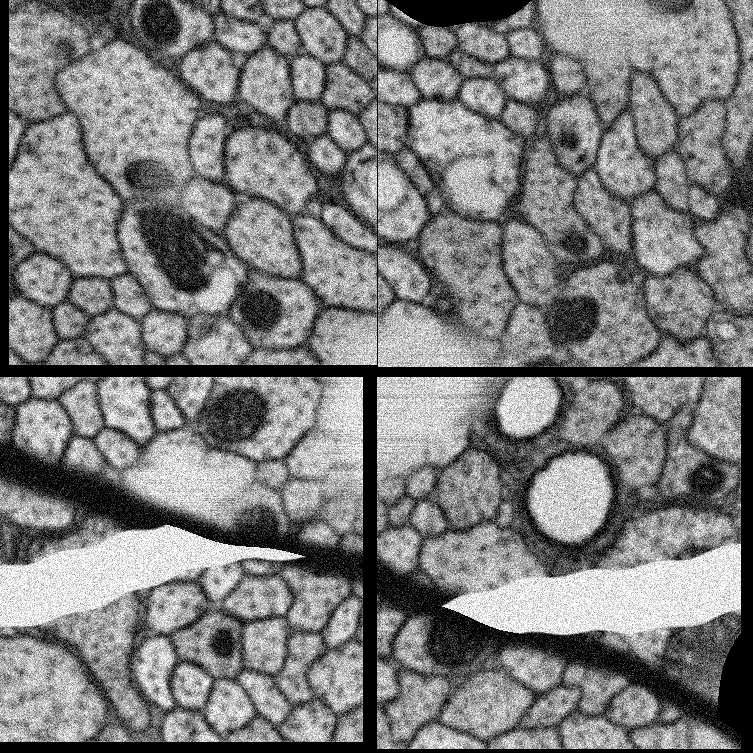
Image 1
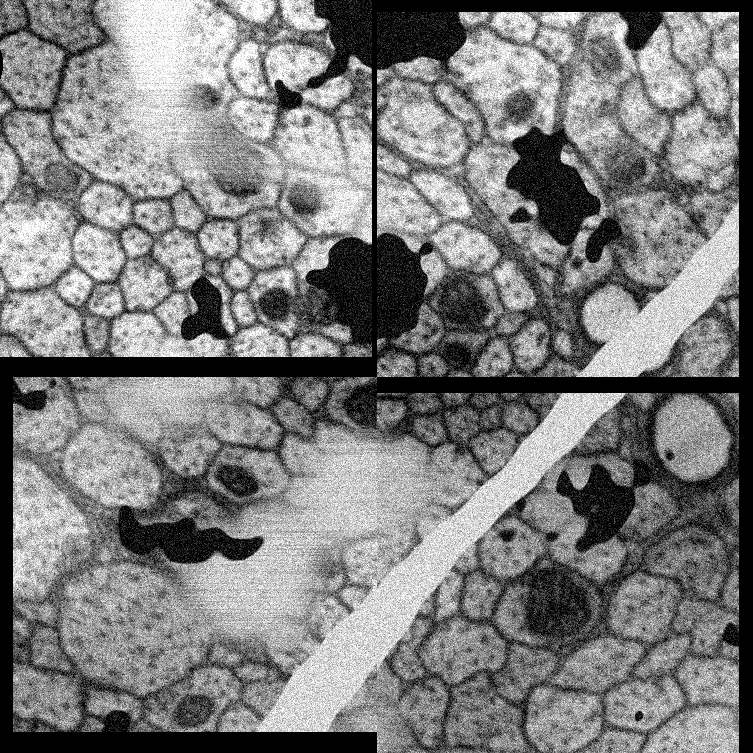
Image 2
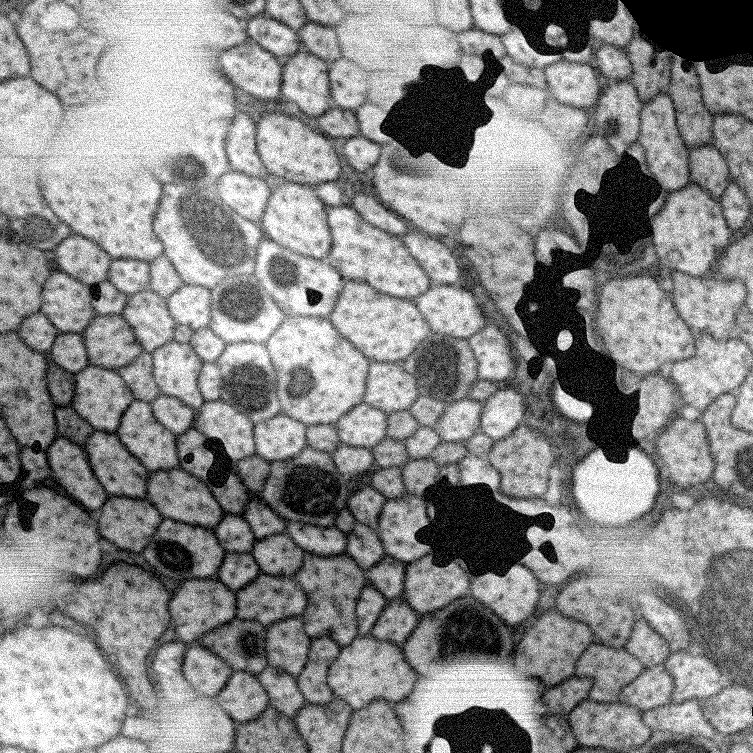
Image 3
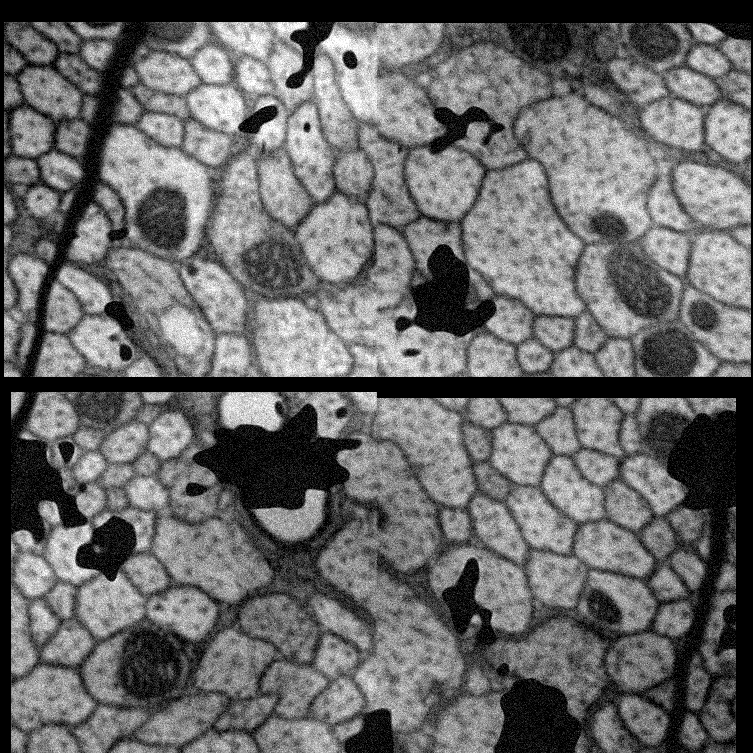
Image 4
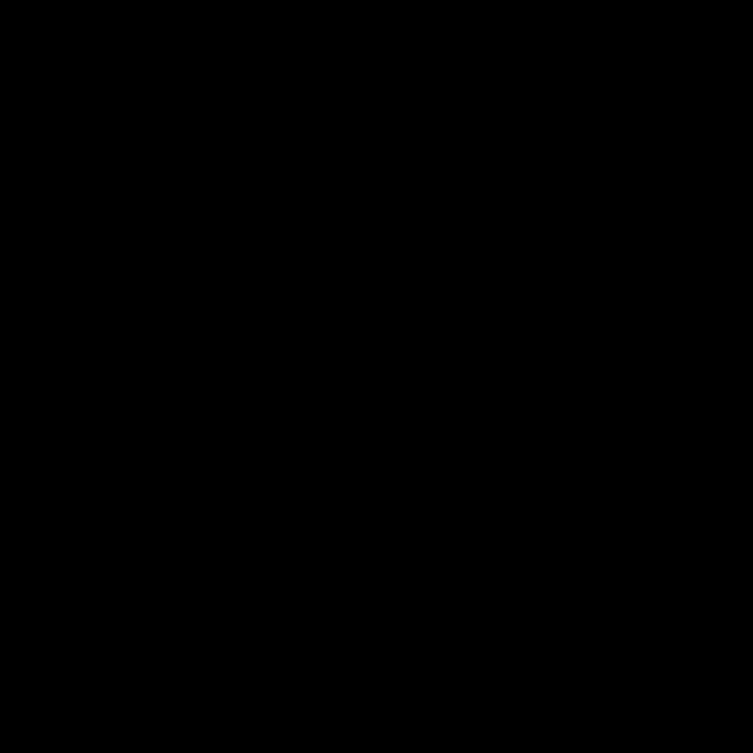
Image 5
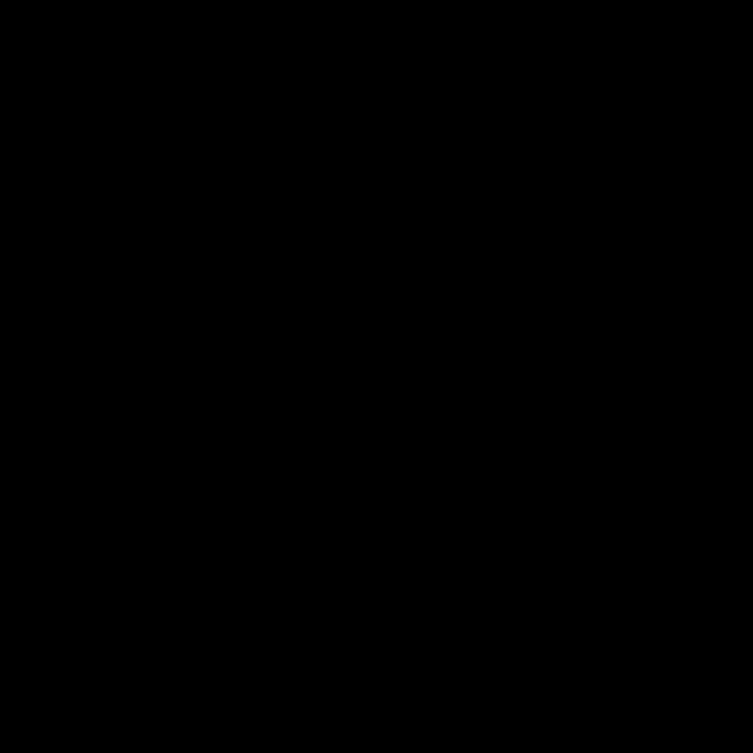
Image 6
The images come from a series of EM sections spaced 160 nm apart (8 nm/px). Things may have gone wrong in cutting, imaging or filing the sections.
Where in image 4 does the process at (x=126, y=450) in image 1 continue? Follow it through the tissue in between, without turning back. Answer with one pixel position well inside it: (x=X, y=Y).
(x=596, y=467)

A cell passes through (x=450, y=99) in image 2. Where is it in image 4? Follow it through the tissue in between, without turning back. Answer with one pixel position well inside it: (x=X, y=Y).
(x=104, y=197)

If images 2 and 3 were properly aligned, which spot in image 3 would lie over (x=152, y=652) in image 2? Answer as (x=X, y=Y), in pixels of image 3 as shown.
(x=59, y=708)

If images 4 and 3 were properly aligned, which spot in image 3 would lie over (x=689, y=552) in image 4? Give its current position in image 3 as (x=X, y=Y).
(x=254, y=499)

